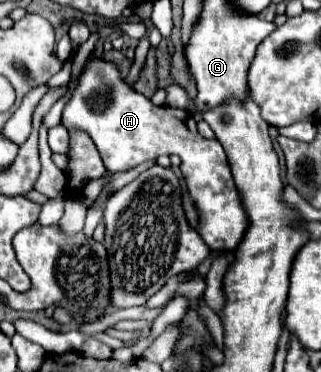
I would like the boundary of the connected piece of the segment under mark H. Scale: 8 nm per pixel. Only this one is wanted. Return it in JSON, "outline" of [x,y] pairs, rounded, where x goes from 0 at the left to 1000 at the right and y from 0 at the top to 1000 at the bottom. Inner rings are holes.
{"outline":[[[280,153],[249,202],[243,234],[199,282],[193,336],[212,352],[249,347],[274,358],[343,465],[405,460],[498,417],[555,417],[567,427],[567,470],[579,481],[592,535],[617,573],[611,621],[660,675],[729,675],[741,664],[773,610],[773,589],[754,562],[704,411],[673,374],[636,374],[611,352],[611,325],[586,298],[536,293],[523,282],[486,288],[461,261],[393,228],[361,169]]]}

